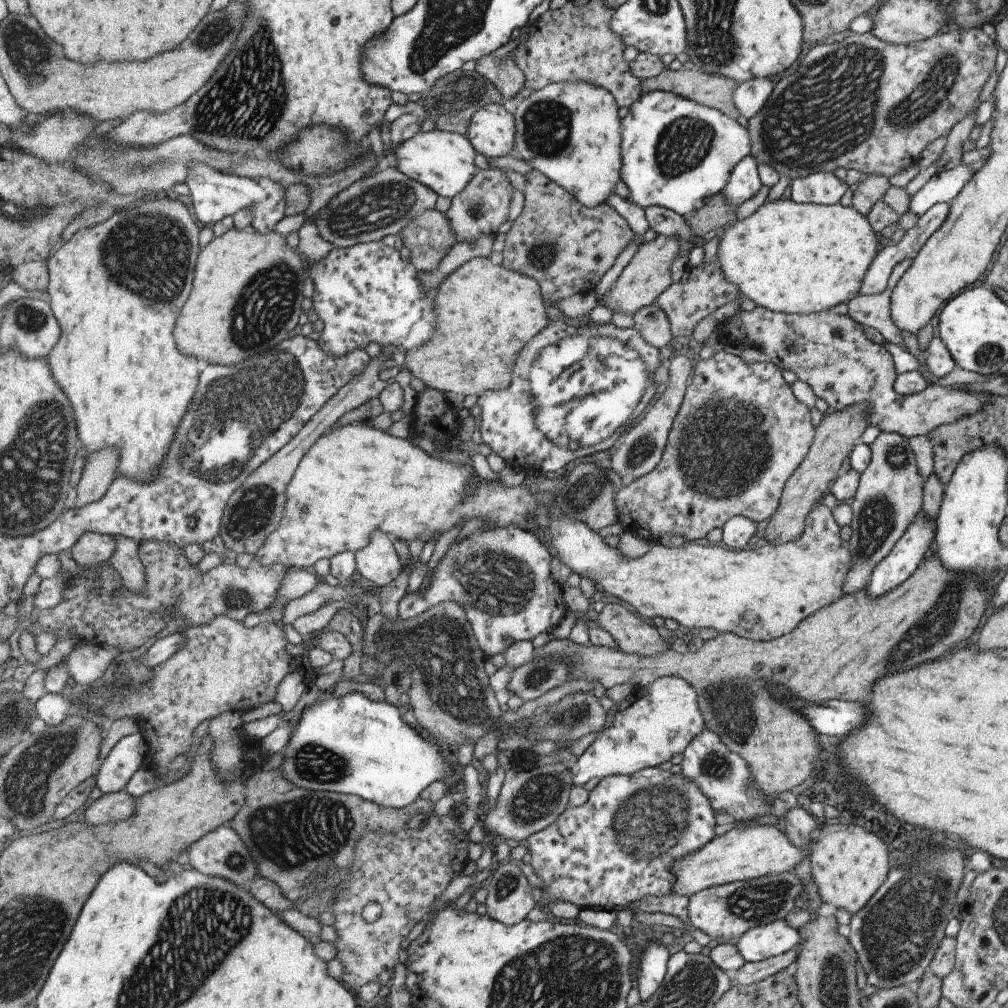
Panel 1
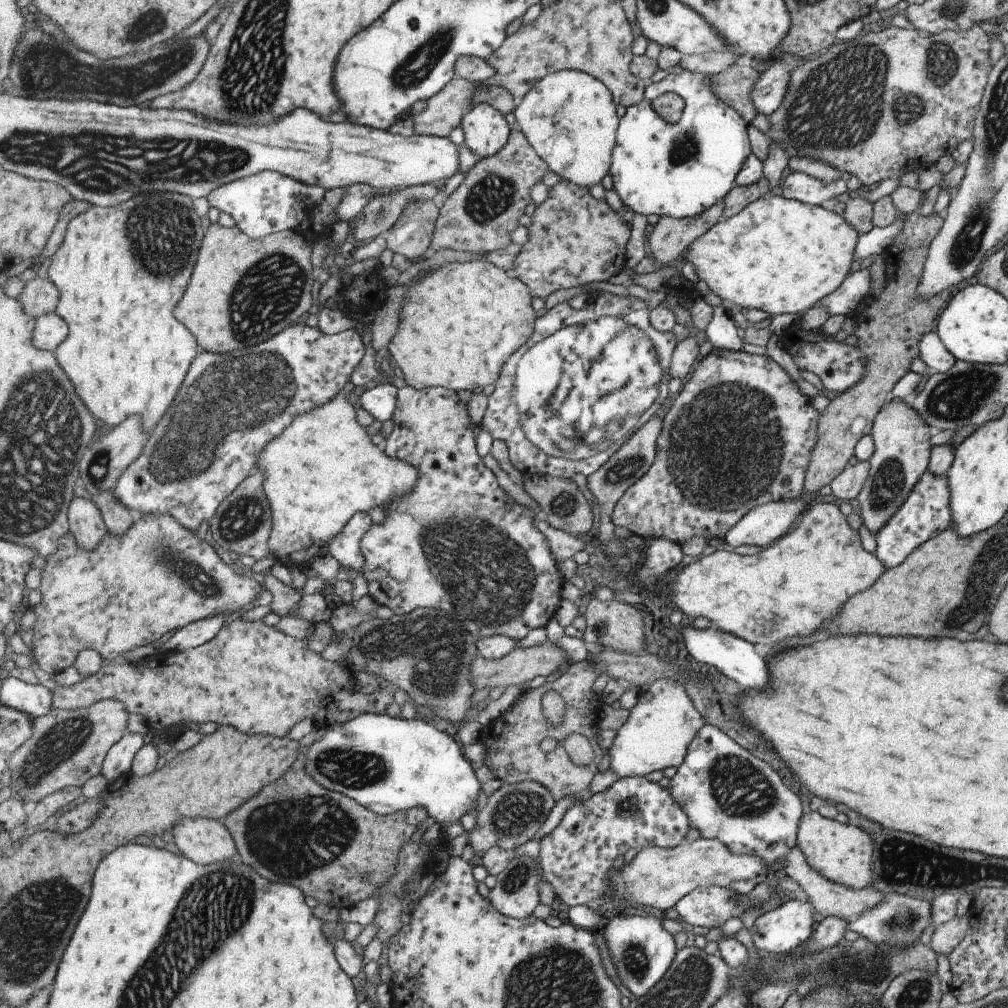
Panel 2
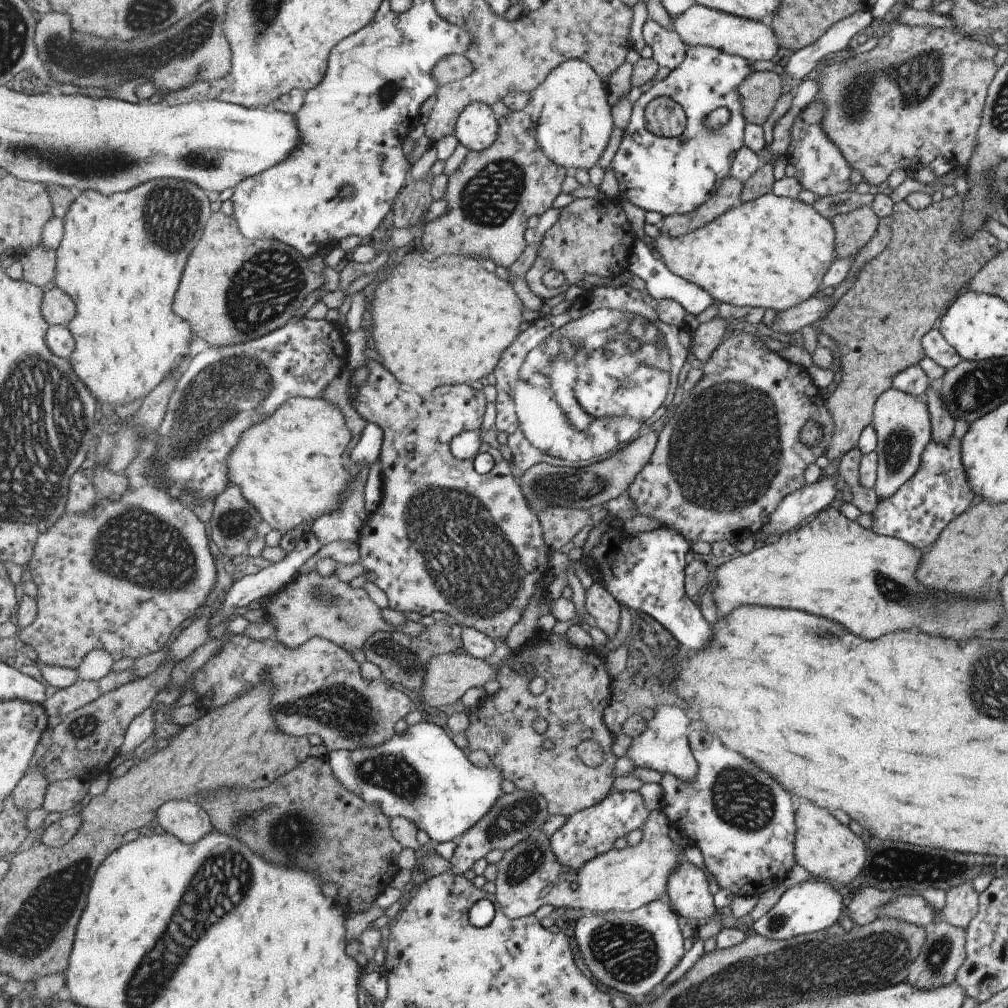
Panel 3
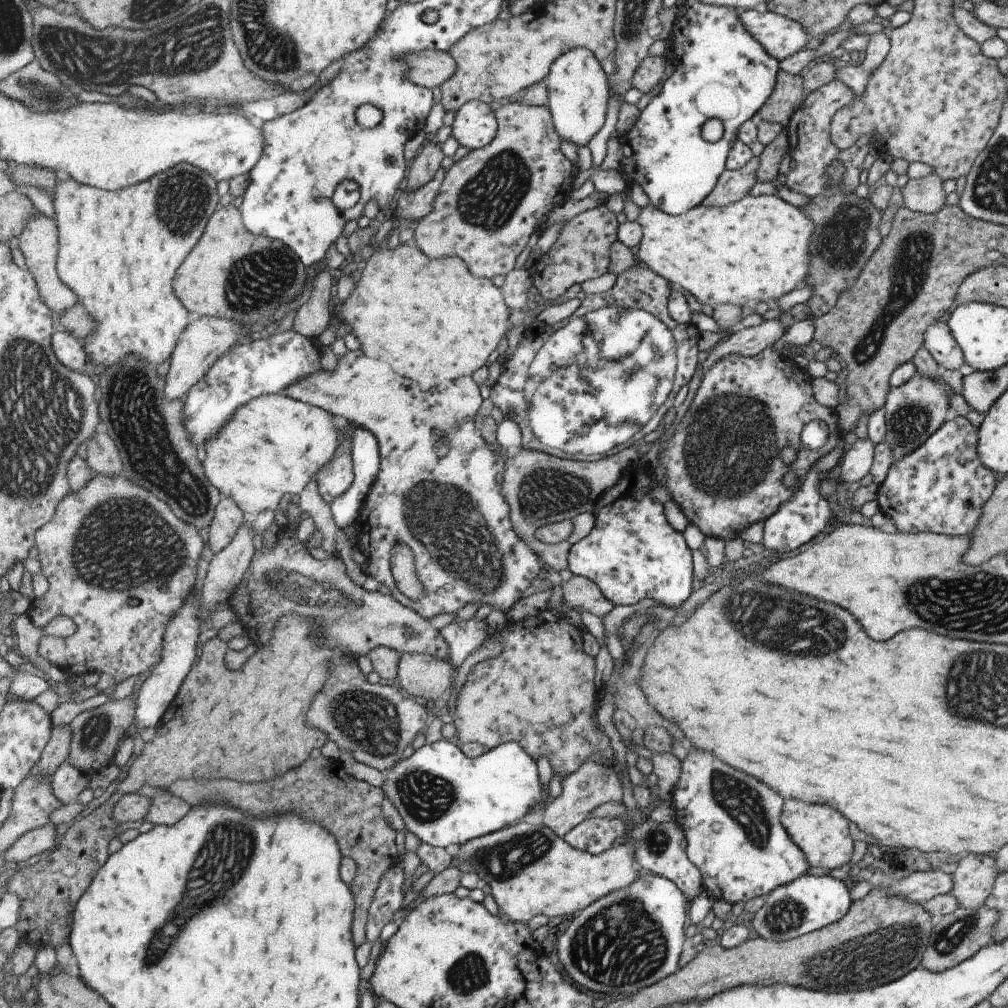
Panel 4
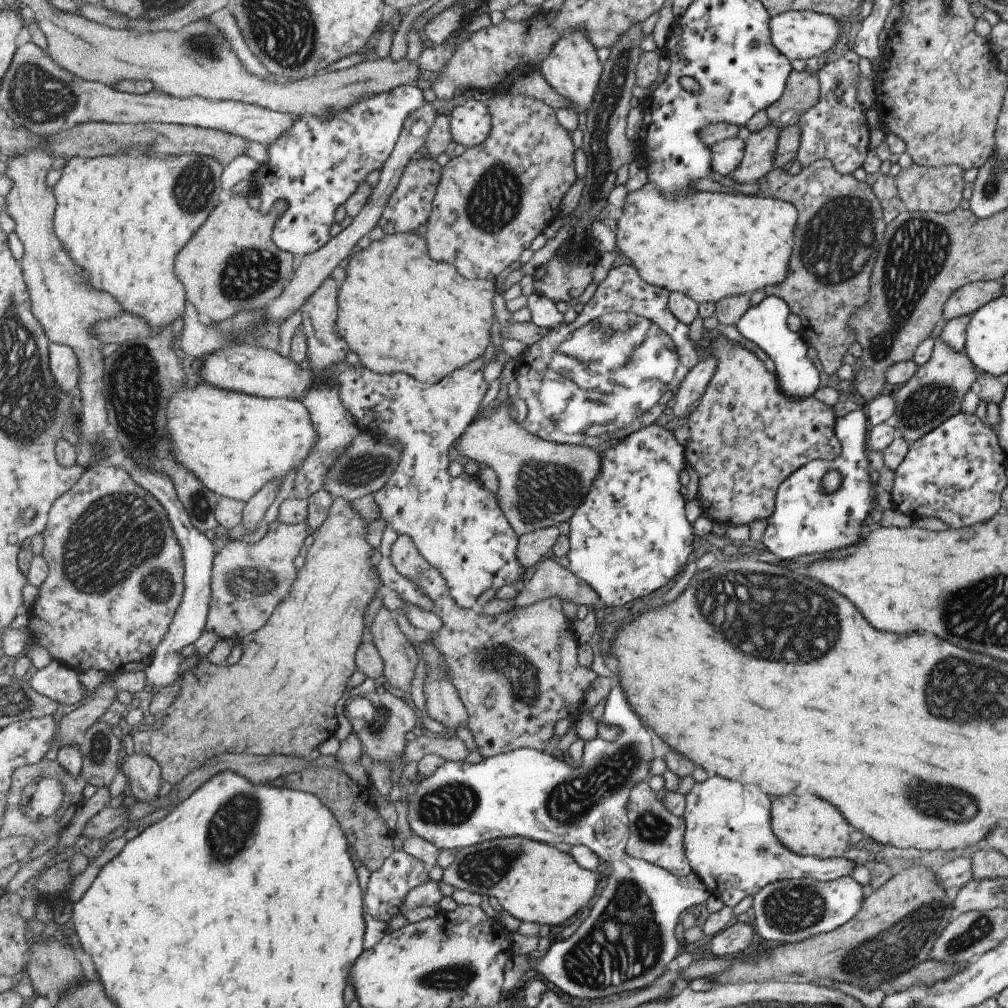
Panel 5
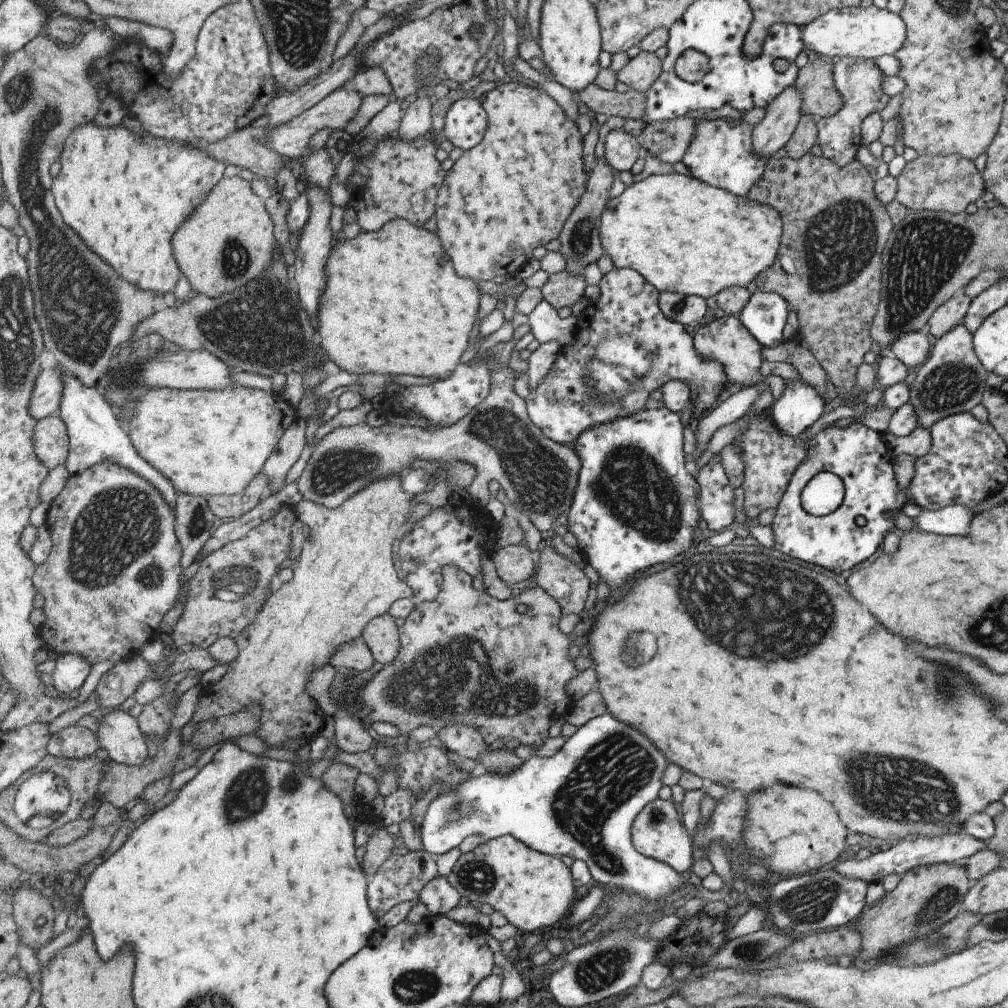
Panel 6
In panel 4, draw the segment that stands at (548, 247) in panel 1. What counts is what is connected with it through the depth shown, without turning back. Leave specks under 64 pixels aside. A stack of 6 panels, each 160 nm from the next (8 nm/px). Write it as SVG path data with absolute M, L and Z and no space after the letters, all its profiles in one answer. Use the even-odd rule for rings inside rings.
M602 204L583 211L566 222L556 242L540 260L538 265L540 278L533 278L541 296L545 299L557 298L565 294L573 284L583 284L585 280L607 274L611 260L609 248L617 240L617 230L621 220L619 215L613 214Z

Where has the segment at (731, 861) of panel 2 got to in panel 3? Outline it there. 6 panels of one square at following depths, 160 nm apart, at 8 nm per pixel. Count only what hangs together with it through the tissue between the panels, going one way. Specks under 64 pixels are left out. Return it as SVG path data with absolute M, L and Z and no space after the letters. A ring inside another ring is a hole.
M663 807L652 810L640 843L627 845L624 849L613 847L591 859L578 872L559 862L552 847L552 835L545 834L542 829L535 831L527 840L504 851L497 863L498 873L494 881L497 905L515 920L535 914L545 904L552 904L557 909L565 907L591 913L628 913L653 900L666 898L668 876L686 858L683 847L675 848L665 834L665 818Z

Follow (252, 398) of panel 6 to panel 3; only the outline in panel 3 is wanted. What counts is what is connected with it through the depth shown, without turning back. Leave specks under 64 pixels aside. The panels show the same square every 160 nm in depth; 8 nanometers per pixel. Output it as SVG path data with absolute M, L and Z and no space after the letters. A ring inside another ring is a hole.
M297 397L288 400L283 403L270 417L263 419L261 422L253 424L247 430L244 430L244 434L241 435L239 442L236 447L232 448L232 451L228 456L228 469L229 469L229 480L231 484L238 485L241 487L243 496L262 514L264 522L267 527L277 529L284 534L284 532L289 532L293 530L295 526L299 526L301 522L309 522L314 520L312 524L325 513L330 513L331 511L338 511L338 508L344 505L345 499L344 492L348 491L348 486L352 483L353 477L357 474L358 470L361 468L360 465L356 465L352 458L350 457L351 452L347 453L347 448L351 444L351 430L347 428L345 424L345 416L343 412L331 404L329 400L324 400L323 398L309 398L309 397Z

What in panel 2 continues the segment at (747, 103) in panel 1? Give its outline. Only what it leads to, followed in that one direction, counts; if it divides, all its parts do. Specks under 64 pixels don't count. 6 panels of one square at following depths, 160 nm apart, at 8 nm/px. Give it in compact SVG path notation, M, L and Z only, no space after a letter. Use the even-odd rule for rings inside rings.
M782 61L765 65L750 94L755 110L765 115L777 110L787 90L789 79L790 72Z

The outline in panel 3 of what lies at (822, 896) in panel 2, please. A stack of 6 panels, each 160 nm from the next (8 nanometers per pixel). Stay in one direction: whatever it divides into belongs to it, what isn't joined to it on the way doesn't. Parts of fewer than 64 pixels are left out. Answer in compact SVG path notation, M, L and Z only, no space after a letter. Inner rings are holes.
M909 895L893 899L891 903L887 903L877 917L893 917L928 929L937 913L937 910L931 907L923 897Z

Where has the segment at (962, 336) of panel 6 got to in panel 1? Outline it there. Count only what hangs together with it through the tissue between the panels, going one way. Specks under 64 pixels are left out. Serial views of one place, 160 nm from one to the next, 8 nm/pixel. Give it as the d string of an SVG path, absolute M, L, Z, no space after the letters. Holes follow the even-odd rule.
M881 431L869 448L869 462L865 470L860 472L855 494L849 500L852 517L848 526L852 528L852 534L848 547L852 567L842 583L842 595L852 593L866 584L873 567L904 534L922 503L924 480L915 467L915 457L907 445L907 437L896 432Z

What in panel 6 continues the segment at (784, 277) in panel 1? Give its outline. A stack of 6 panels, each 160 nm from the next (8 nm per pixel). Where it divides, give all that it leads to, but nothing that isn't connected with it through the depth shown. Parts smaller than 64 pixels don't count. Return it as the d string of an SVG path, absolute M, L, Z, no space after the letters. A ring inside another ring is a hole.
M669 173L664 175L651 175L641 181L632 183L624 191L607 201L606 208L602 214L602 223L600 226L600 239L604 246L605 254L612 260L617 269L637 269L651 284L654 284L661 292L676 292L686 295L695 295L703 297L715 296L719 291L723 291L728 286L745 285L757 276L761 271L765 271L774 262L774 258L779 246L782 231L782 222L777 211L769 205L762 205L746 197L740 197L729 192L728 189L722 189L708 185L700 180L687 175L678 173Z

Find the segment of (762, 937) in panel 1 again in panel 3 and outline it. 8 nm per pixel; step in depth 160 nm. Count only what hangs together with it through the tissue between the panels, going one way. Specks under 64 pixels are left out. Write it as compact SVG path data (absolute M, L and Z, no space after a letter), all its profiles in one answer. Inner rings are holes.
M813 879L786 889L777 902L763 916L754 920L751 928L763 938L780 941L803 933L812 933L827 928L839 920L843 910L838 886L829 881Z

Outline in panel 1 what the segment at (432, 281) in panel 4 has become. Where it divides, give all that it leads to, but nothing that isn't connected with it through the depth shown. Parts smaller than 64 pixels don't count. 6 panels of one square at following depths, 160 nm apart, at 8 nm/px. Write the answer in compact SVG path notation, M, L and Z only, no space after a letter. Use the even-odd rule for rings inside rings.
M477 257L464 265L461 265L455 272L452 272L441 284L438 290L434 293L435 310L436 310L436 331L432 334L432 337L422 347L417 347L412 351L409 351L405 356L407 368L410 371L412 377L422 380L427 387L440 390L443 392L456 392L469 396L469 394L476 394L482 396L487 391L496 391L499 389L507 388L512 383L514 375L514 368L519 353L528 346L529 342L533 340L540 332L547 326L550 321L547 318L547 306L545 306L544 293L542 292L541 285L533 277L521 274L517 271L509 270L502 265L493 264L488 257Z

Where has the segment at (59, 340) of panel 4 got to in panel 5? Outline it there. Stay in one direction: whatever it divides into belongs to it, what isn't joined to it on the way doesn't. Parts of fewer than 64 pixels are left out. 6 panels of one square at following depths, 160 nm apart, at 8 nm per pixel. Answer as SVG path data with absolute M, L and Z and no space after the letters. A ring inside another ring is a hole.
M50 344L50 368L55 382L66 392L76 395L80 381L80 361L67 345Z

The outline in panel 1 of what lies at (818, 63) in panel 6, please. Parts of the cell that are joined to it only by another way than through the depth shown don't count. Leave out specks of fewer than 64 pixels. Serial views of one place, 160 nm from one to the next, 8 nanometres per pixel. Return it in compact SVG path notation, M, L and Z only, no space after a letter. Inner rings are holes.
M665 69L658 77L643 82L643 95L649 91L675 93L701 105L717 109L733 119L740 115L732 99L734 90L739 84L733 79L696 69L690 71Z

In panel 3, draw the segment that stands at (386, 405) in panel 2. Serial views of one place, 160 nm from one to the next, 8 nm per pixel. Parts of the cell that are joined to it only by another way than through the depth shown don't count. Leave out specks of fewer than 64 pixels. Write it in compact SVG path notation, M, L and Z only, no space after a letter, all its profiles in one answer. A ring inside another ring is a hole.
M368 423L361 433L361 438L352 450L350 457L356 465L371 468L380 458L383 443L383 429L378 424Z

